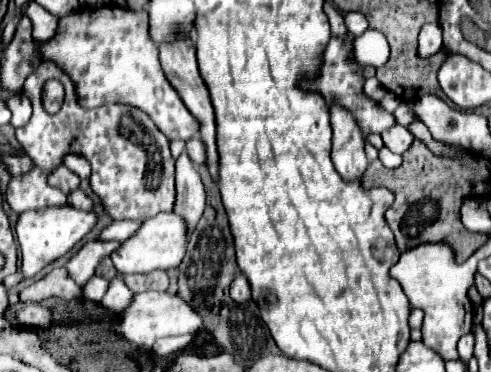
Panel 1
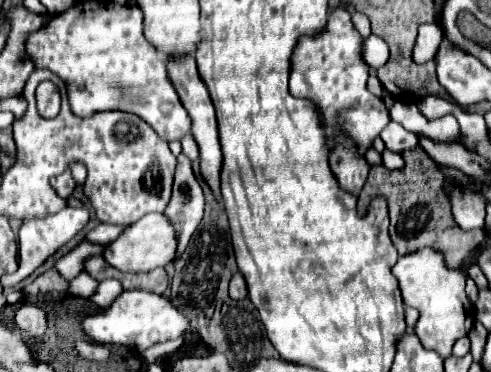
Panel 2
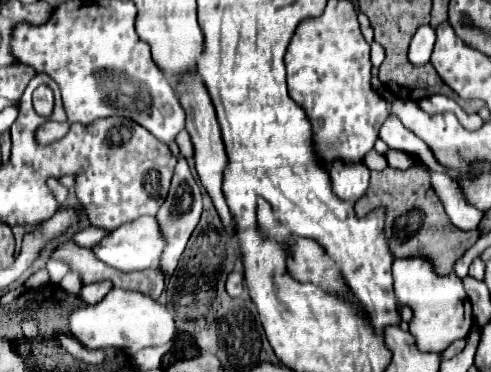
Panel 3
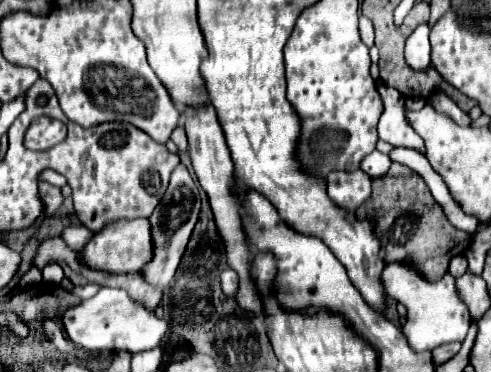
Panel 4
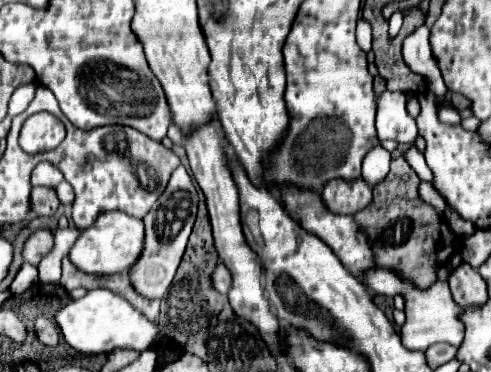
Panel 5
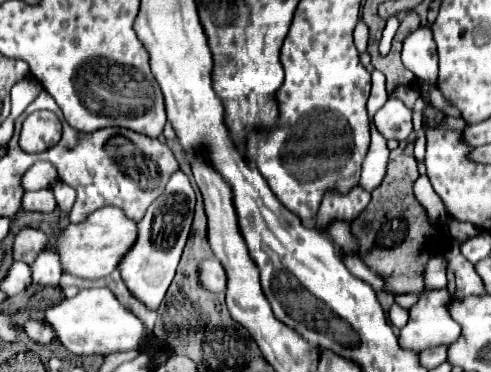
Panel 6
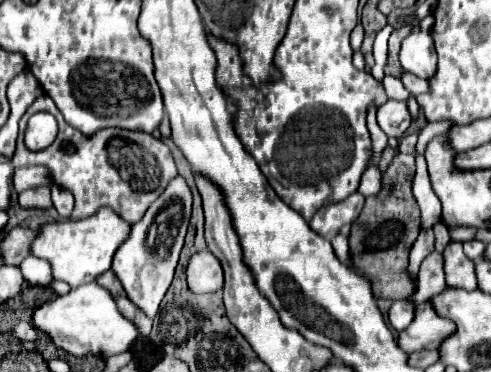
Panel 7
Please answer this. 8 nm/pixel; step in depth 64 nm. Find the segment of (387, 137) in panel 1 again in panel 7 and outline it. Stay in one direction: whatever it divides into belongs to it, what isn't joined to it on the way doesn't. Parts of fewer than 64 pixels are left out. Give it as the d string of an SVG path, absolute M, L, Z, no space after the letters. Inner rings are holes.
M390 100L378 108L378 126L390 138L400 138L408 130L410 122L412 122L412 116L404 102Z

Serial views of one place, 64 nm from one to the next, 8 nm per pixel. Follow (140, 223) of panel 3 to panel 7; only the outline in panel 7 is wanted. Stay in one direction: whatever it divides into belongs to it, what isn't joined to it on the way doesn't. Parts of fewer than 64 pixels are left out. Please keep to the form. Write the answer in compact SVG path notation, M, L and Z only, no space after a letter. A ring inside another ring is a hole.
M100 208L90 218L84 220L60 220L42 224L36 230L34 240L30 242L30 254L36 258L44 258L50 262L52 278L70 284L72 288L94 282L98 274L106 272L112 264L112 256L116 248L124 242L130 232L130 224L126 224L114 210Z

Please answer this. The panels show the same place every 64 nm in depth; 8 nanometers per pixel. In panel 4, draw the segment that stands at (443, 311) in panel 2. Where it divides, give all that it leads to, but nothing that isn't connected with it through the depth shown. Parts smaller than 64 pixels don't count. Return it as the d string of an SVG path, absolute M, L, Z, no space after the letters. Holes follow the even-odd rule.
M388 264L382 270L380 282L384 294L400 300L408 310L402 332L412 350L432 350L446 342L464 342L472 318L464 302L456 296L454 276L442 276L438 282L426 284L426 280L420 280L420 276L416 276L416 272L412 272L406 264Z

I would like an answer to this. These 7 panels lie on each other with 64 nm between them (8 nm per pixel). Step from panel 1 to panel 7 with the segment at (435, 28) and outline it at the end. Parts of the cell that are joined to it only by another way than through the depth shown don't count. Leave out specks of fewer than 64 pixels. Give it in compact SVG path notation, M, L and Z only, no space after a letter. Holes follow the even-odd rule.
M412 30L412 34L402 40L402 48L398 54L402 68L418 78L432 78L432 72L436 72L436 52L430 48L430 34Z

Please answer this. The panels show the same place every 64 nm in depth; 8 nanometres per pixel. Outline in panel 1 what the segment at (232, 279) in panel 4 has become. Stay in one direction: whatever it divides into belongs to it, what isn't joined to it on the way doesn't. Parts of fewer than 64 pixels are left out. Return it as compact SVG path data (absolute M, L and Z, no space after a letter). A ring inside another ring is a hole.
M242 274L232 282L232 286L230 286L230 298L234 302L246 302L246 300L250 300L250 284L248 284L248 280Z

